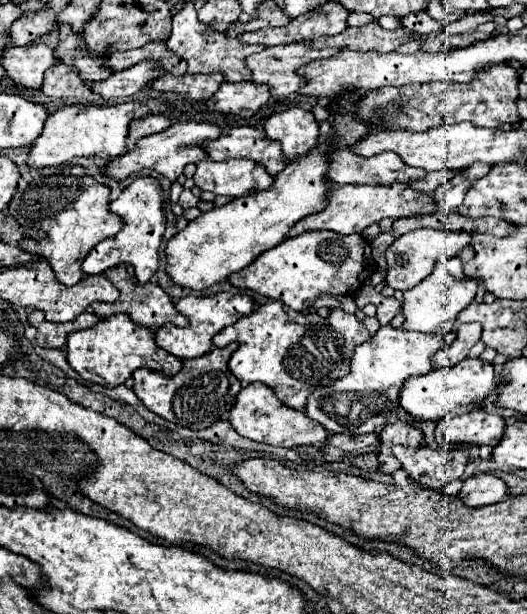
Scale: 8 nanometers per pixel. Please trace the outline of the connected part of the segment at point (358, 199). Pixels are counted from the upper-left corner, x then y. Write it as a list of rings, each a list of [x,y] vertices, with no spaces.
[[[395,182],[391,186],[359,186],[359,184],[345,184],[345,186],[335,186],[329,196],[327,196],[327,206],[325,210],[311,214],[303,220],[299,220],[291,230],[289,238],[299,236],[309,230],[331,230],[343,236],[363,232],[369,224],[381,222],[383,218],[407,218],[407,216],[417,216],[417,214],[433,214],[437,210],[435,202],[431,196],[421,194],[411,190],[403,182]]]

